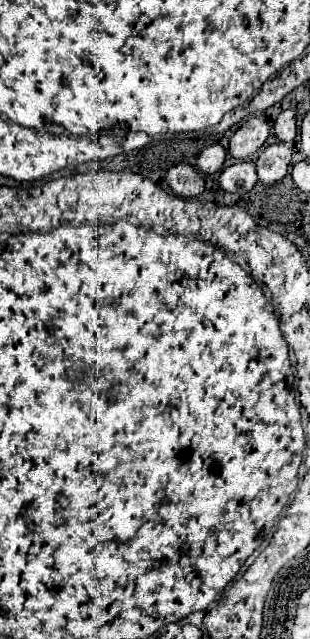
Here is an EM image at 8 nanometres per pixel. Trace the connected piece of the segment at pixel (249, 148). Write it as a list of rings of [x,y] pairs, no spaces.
[[[249,118],[229,140],[229,152],[235,158],[247,158],[255,154],[269,138],[269,124],[263,118]]]

